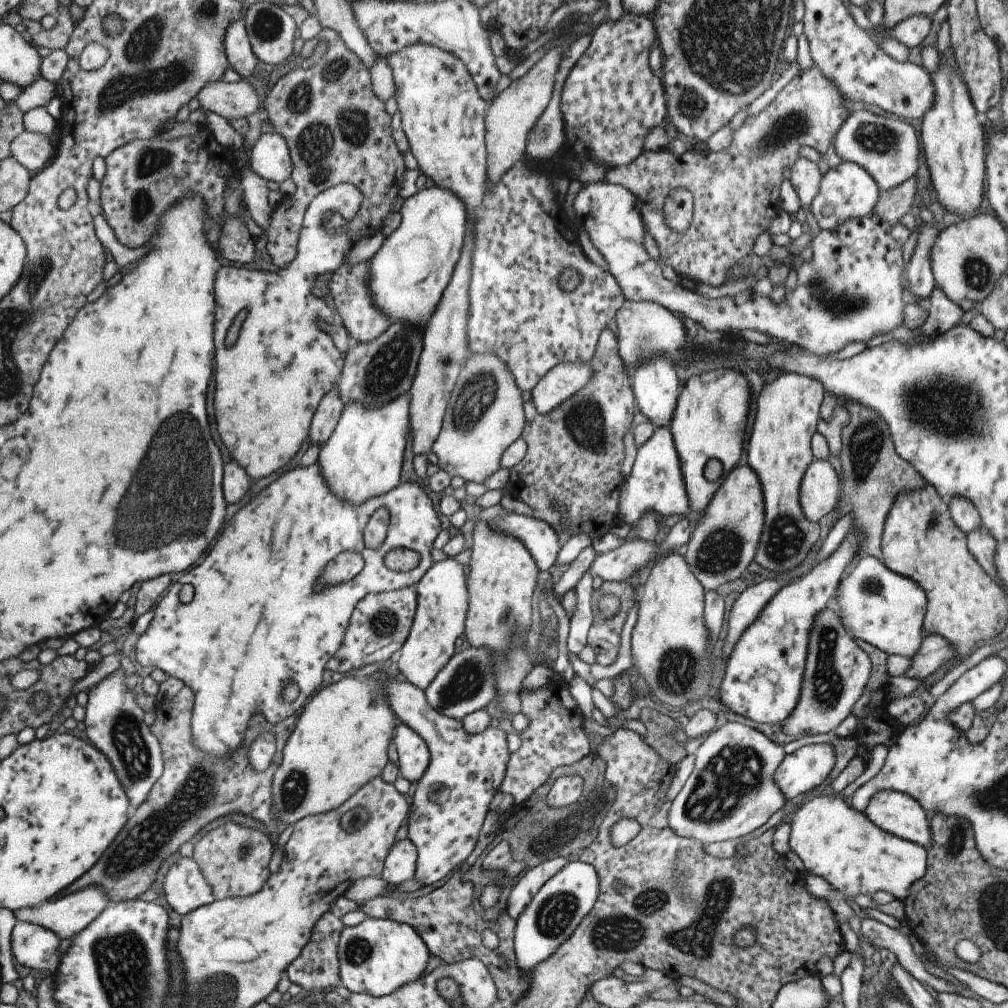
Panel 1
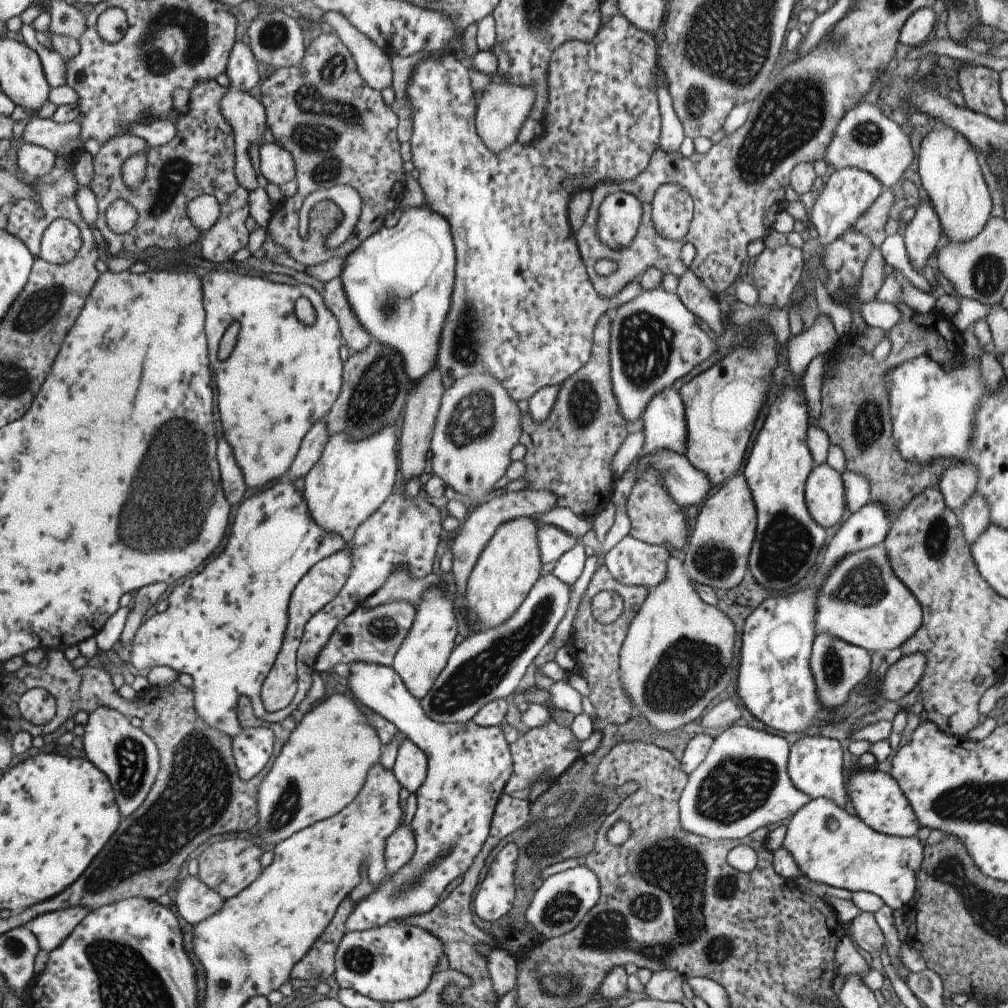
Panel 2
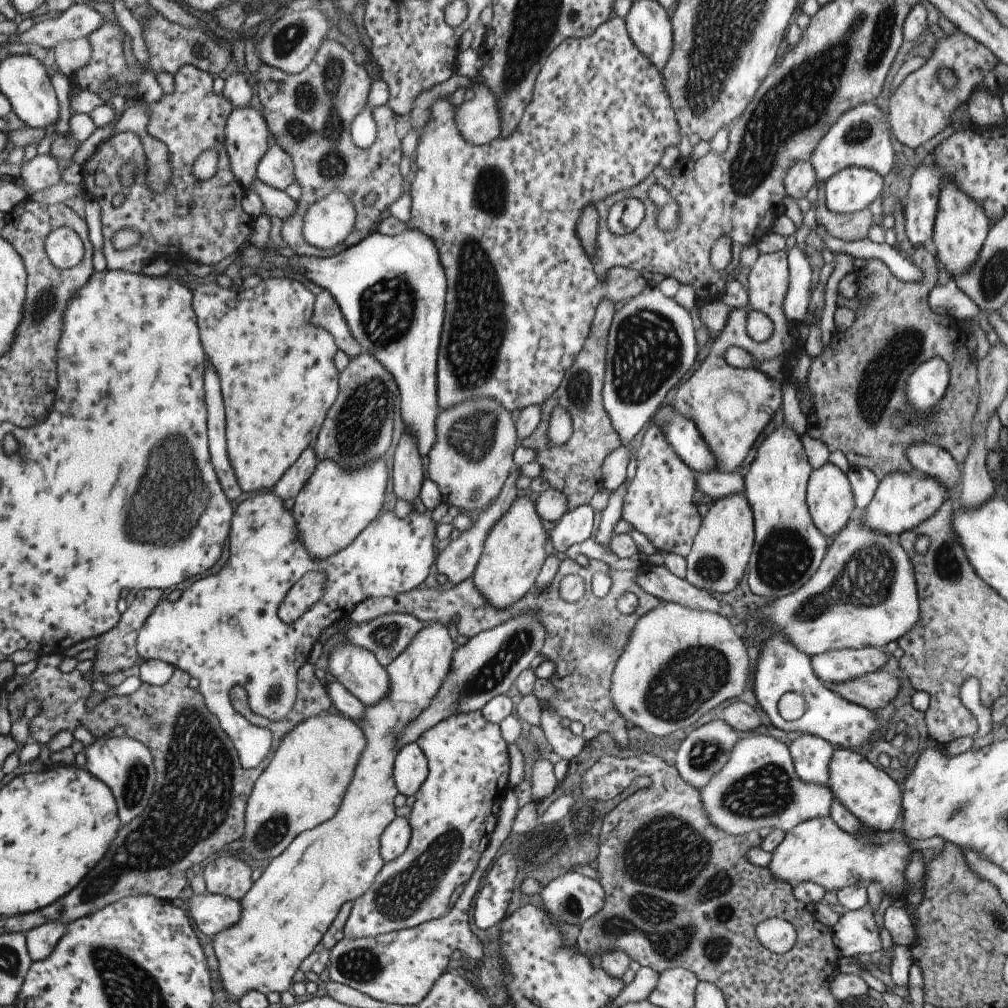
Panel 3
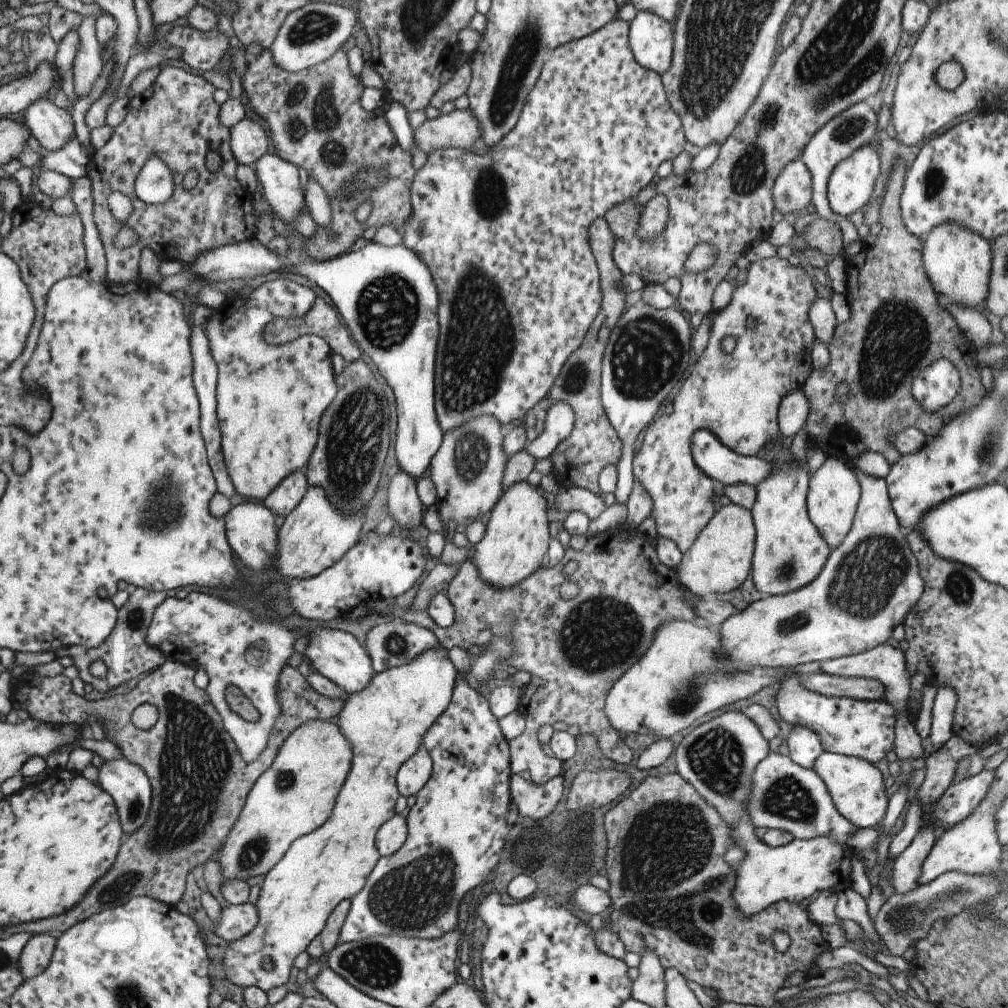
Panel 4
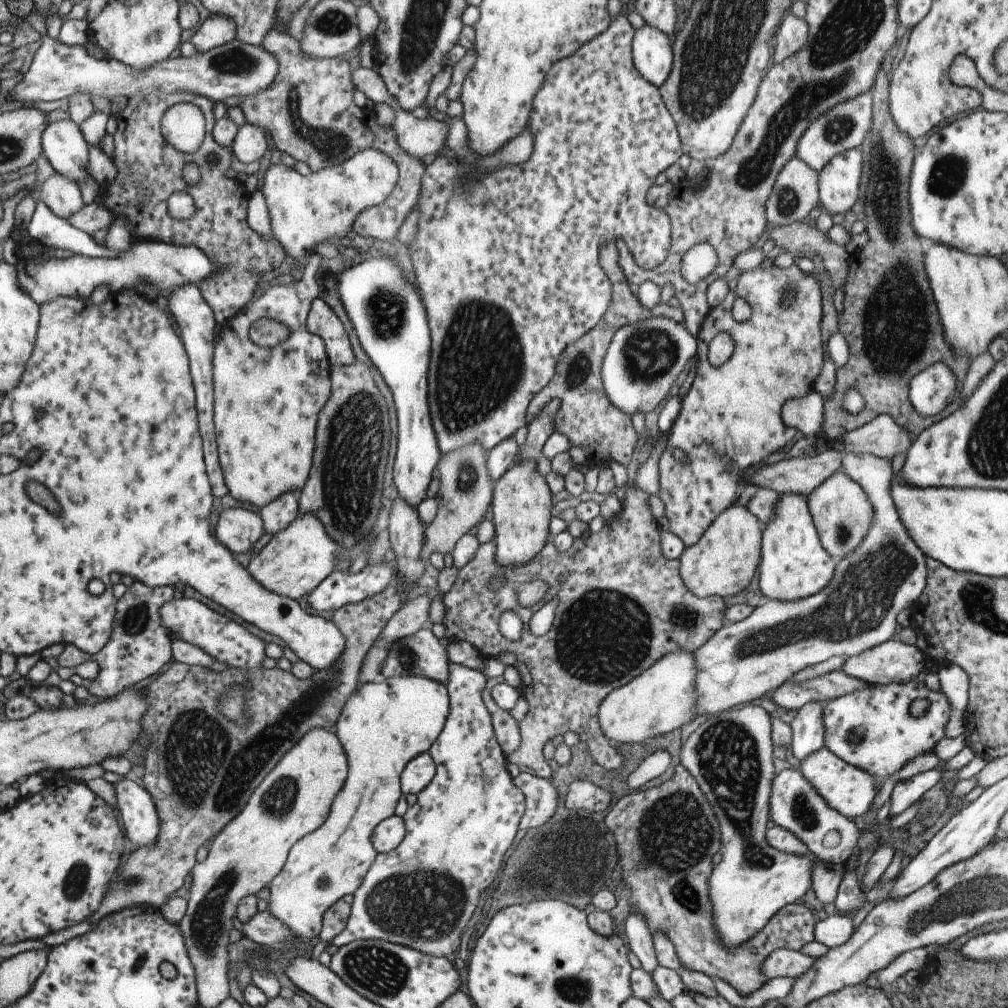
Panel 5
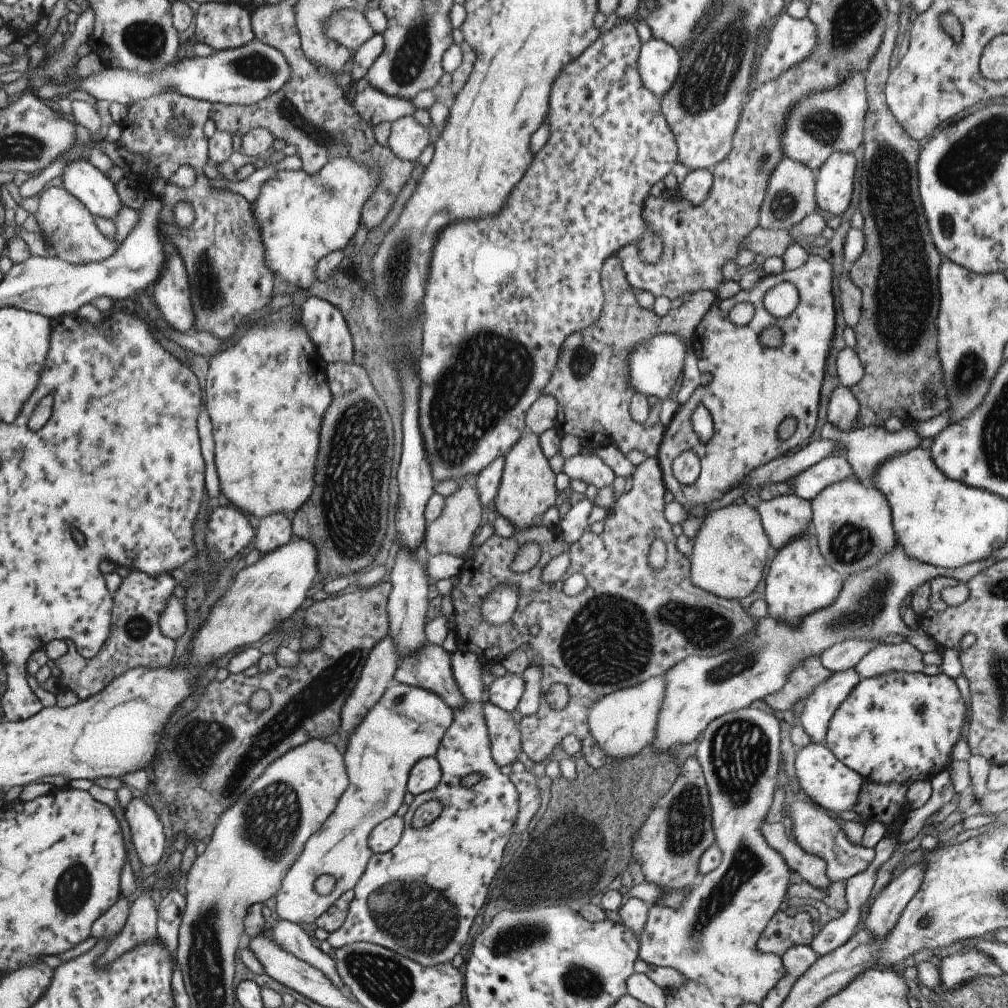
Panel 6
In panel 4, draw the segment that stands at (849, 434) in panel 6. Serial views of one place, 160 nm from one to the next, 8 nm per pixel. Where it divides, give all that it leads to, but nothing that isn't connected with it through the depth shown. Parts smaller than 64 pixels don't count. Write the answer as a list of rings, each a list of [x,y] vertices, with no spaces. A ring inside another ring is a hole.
[[[800,389],[788,392],[780,400],[776,422],[779,435],[793,436],[805,424],[809,401]],[[853,468],[855,476],[857,477],[860,486],[860,497],[854,514],[851,528],[845,535],[845,538],[835,547],[829,550],[827,560],[821,567],[819,574],[805,586],[794,590],[793,592],[785,593],[784,595],[763,596],[761,599],[753,601],[749,606],[746,606],[738,613],[731,615],[727,620],[721,623],[720,634],[720,656],[728,657],[732,661],[732,668],[742,667],[749,669],[750,667],[759,668],[775,668],[785,667],[791,668],[797,665],[804,665],[805,663],[818,662],[821,663],[826,660],[831,660],[845,655],[854,655],[862,653],[863,651],[872,649],[874,646],[882,645],[889,642],[891,639],[891,630],[897,624],[902,624],[905,615],[911,610],[911,607],[919,600],[921,596],[924,582],[918,572],[918,564],[914,554],[911,552],[909,545],[906,542],[906,537],[901,532],[901,525],[894,515],[888,492],[886,489],[886,480],[883,477],[869,475]]]

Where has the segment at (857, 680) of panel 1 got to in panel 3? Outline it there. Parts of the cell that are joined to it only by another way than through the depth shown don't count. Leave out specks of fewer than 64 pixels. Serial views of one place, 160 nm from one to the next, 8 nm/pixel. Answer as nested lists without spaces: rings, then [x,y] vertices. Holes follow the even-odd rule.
[[[882,647],[833,649],[813,655],[810,663],[823,683],[844,683],[880,670],[886,661],[885,654],[886,650]]]

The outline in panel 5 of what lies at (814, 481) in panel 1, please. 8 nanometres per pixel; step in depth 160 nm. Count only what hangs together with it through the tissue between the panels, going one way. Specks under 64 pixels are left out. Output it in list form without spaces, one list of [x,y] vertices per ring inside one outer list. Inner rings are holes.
[[[841,469],[835,471],[806,496],[806,505],[820,545],[835,564],[857,548],[872,523],[873,509],[867,495]]]

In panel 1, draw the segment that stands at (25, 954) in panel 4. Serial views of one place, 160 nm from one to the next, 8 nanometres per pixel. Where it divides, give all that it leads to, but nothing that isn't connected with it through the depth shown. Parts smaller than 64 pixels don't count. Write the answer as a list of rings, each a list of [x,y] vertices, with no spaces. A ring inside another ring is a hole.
[[[89,885],[77,892],[43,901],[36,907],[13,911],[12,914],[16,921],[49,929],[59,940],[65,940],[65,938],[71,938],[83,930],[109,904],[110,902],[100,886]]]

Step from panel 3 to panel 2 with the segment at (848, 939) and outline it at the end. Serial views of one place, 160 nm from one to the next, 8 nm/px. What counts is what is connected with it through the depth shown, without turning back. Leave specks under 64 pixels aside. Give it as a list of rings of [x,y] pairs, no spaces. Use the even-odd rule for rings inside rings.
[[[859,913],[854,916],[848,923],[845,930],[841,930],[843,935],[847,935],[854,944],[867,952],[879,951],[884,944],[884,938],[879,926],[875,922],[871,913]]]

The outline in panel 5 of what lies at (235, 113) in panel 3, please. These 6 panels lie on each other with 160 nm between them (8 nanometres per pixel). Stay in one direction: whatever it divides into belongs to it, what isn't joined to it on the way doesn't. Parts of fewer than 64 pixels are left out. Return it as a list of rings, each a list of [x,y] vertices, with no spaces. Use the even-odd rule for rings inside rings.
[[[245,122],[237,129],[230,150],[239,162],[245,164],[255,162],[263,156],[268,148],[265,138],[266,133],[264,131]]]

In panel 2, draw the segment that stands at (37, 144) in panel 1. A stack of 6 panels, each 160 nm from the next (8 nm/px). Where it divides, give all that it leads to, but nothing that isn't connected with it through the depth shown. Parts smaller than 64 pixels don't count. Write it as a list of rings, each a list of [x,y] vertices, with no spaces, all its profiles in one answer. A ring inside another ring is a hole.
[[[23,142],[16,150],[15,164],[23,174],[35,180],[53,168],[56,157],[50,150]]]

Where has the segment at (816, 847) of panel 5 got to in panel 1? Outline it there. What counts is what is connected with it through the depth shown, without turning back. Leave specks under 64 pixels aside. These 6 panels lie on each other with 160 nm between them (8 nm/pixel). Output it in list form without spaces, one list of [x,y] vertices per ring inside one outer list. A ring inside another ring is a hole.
[[[728,722],[713,729],[694,752],[694,765],[679,792],[672,798],[666,821],[678,837],[695,839],[702,845],[745,836],[767,822],[788,800],[774,783],[773,773],[786,754],[780,746],[756,729]]]

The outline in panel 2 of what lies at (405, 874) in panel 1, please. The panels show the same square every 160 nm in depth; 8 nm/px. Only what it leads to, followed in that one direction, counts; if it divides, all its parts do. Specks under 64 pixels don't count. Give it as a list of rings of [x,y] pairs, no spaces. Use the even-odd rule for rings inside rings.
[[[399,825],[384,844],[384,863],[388,876],[397,872],[414,853],[414,838],[408,825]]]

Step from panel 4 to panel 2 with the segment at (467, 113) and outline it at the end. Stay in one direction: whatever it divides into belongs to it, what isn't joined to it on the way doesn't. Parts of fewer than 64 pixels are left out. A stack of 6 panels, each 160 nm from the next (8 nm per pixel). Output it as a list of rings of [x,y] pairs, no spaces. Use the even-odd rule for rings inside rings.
[[[489,81],[483,88],[480,101],[475,105],[474,129],[481,142],[494,153],[512,148],[517,131],[532,110],[534,92],[531,87],[518,87],[511,83]]]

